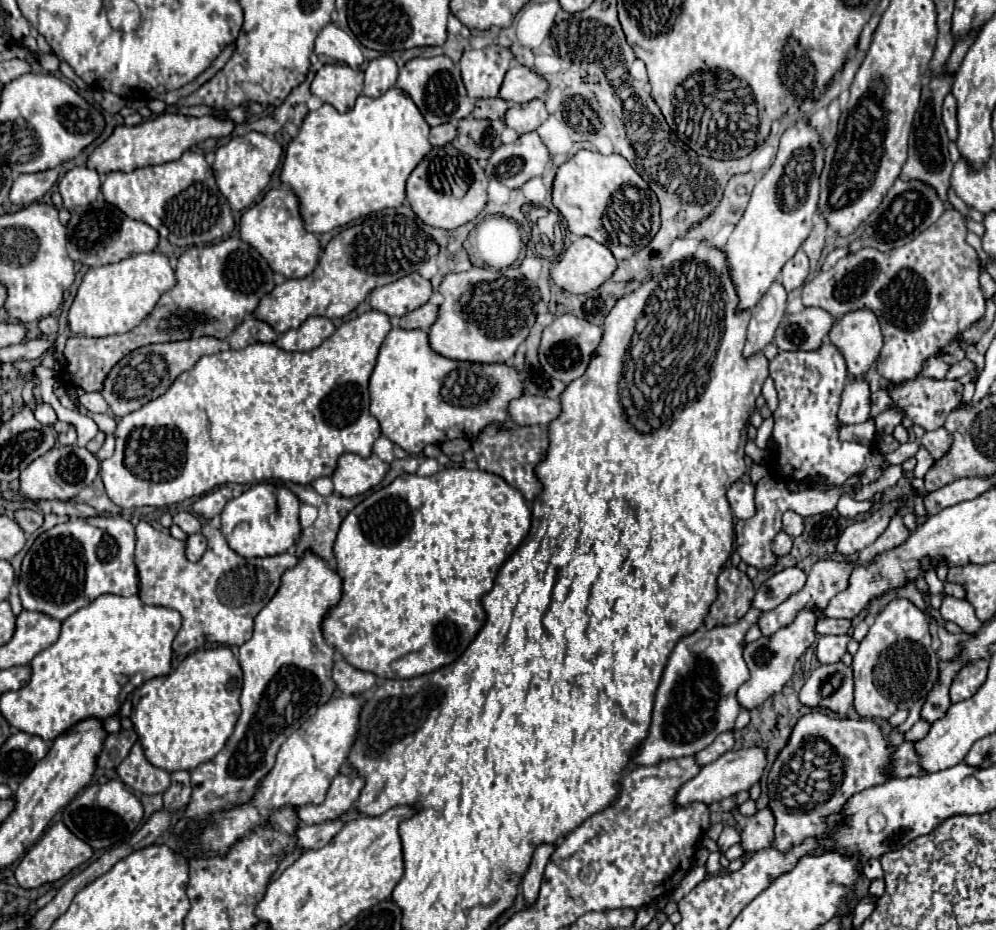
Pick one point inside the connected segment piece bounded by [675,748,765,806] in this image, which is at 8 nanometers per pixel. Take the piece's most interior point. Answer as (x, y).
(736, 770)

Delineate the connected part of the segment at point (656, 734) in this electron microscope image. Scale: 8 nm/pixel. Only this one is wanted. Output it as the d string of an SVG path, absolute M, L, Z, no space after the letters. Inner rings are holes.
M751 608L735 624L715 626L711 630L701 626L675 644L657 688L649 734L629 758L629 770L635 766L651 766L659 760L691 756L693 752L699 752L711 744L717 734L734 729L737 714L741 710L737 702L737 688L749 678L749 670L743 660L743 638L759 616L761 612ZM703 638L707 640L705 650L699 654L693 652L691 644L697 644Z

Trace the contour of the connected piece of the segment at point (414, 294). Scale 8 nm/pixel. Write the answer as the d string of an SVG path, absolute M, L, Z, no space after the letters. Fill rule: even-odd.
M417 272L403 276L391 284L379 286L369 294L369 304L387 316L403 316L413 308L419 308L431 296L431 282Z

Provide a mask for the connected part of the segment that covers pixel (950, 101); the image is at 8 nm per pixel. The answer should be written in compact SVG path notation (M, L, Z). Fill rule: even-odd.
M953 94L945 96L945 102L943 102L943 124L947 128L949 140L957 140L957 106L955 106Z

